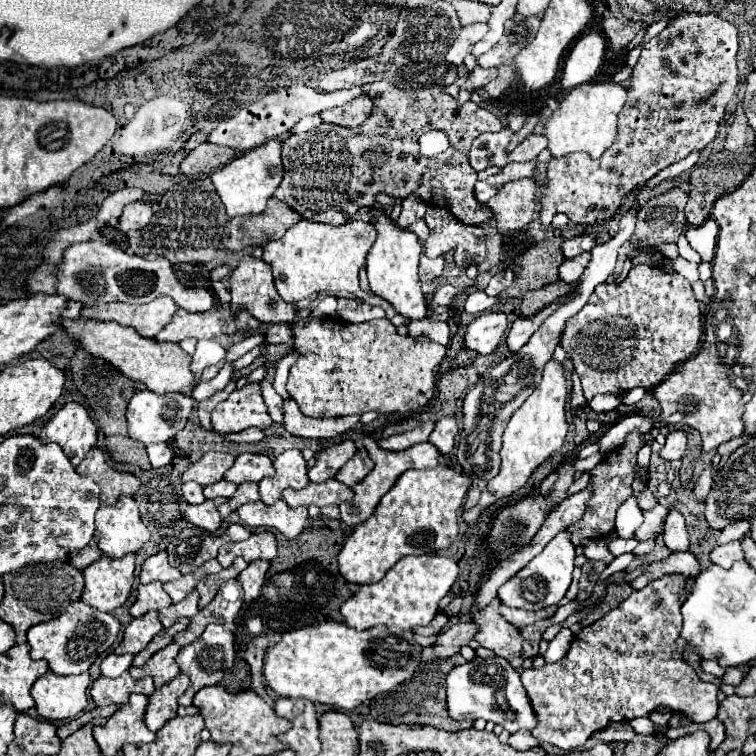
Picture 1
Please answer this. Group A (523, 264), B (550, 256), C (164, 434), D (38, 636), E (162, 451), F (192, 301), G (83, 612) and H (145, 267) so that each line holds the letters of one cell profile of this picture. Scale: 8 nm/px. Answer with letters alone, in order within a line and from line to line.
A B
C
D G
E
F H

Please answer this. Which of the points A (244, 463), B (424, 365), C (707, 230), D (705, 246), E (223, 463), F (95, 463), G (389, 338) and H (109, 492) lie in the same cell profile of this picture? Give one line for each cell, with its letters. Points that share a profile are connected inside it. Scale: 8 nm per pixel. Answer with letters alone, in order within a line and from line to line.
A
B G
C D
E
F H

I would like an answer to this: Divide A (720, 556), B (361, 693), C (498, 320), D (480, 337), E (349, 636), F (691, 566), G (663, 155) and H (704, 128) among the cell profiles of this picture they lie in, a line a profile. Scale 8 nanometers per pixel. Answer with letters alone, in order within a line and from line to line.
A
B E
C D
F
G H

